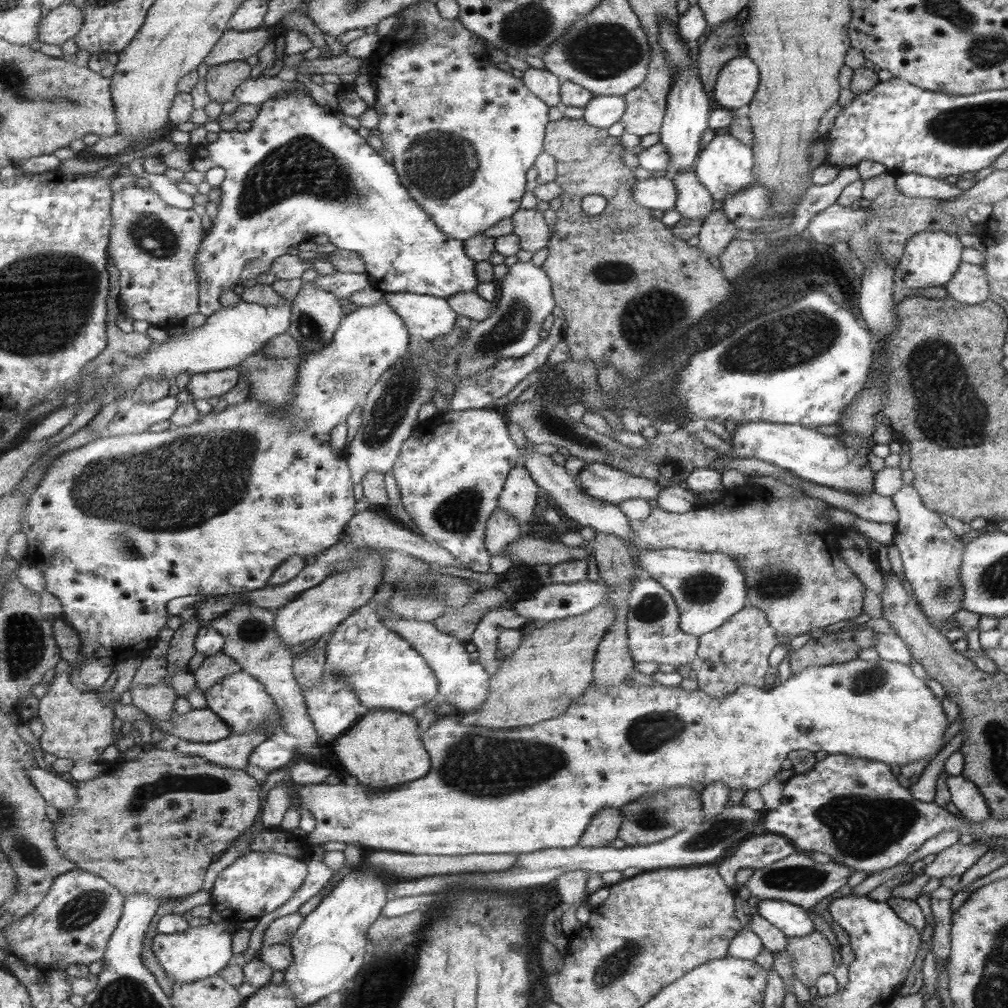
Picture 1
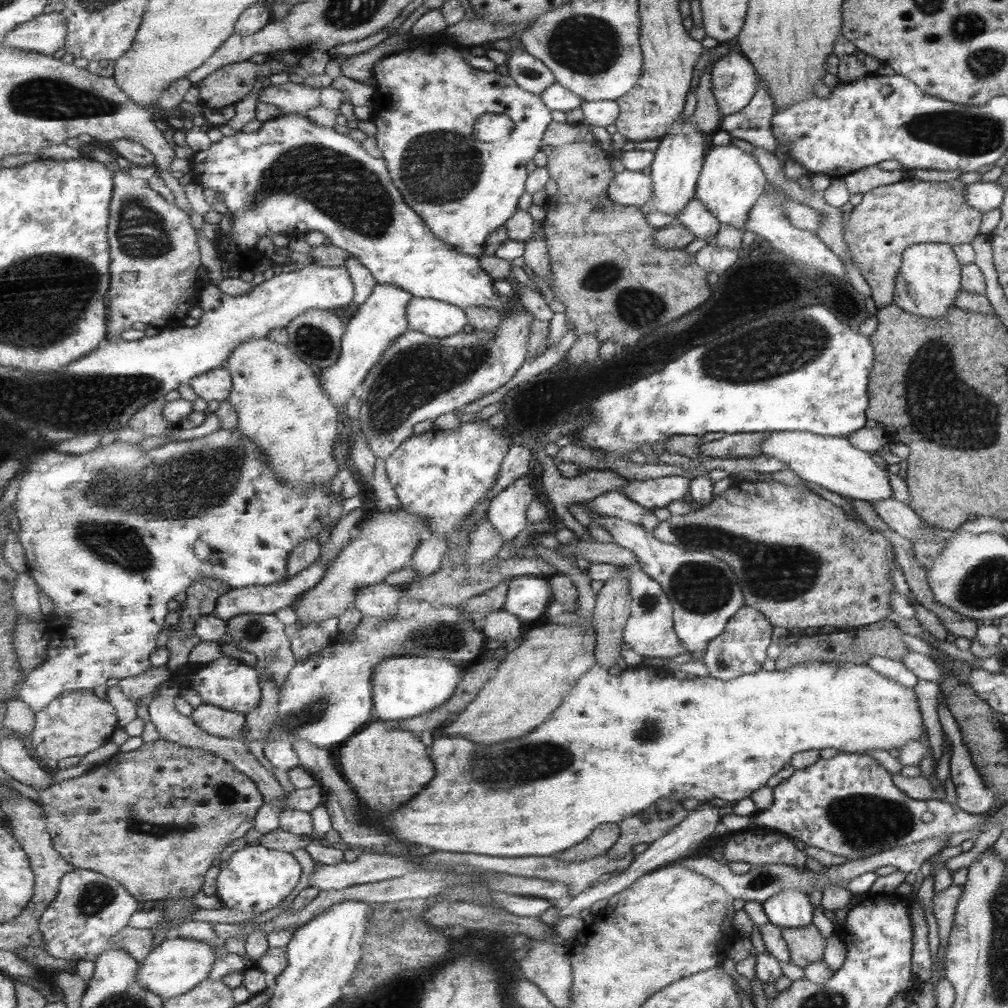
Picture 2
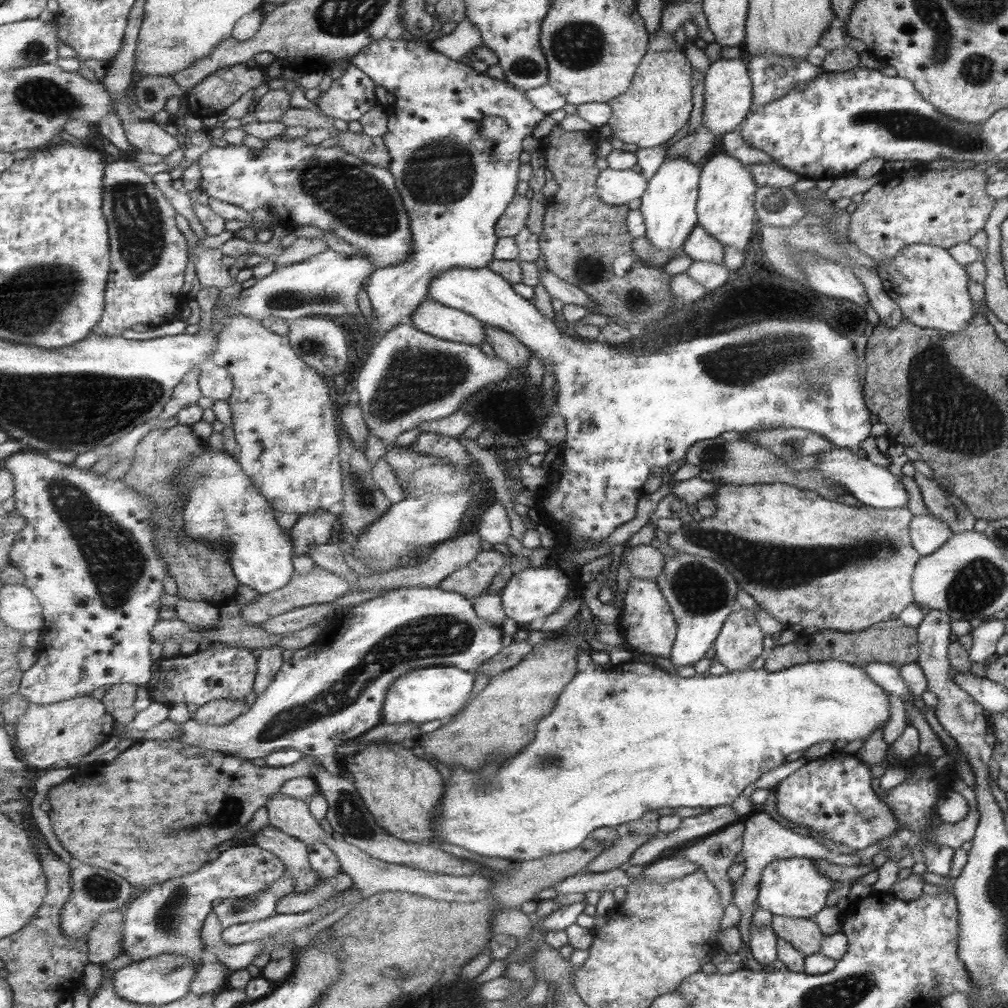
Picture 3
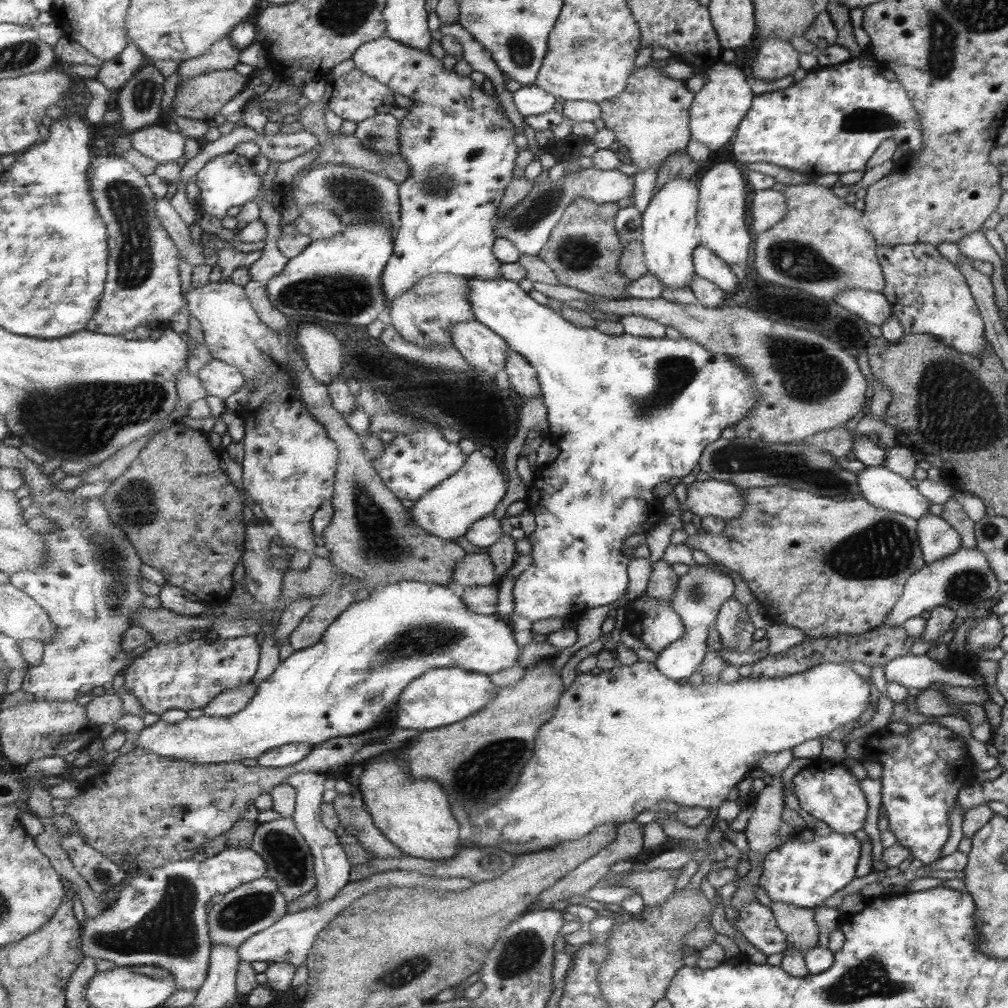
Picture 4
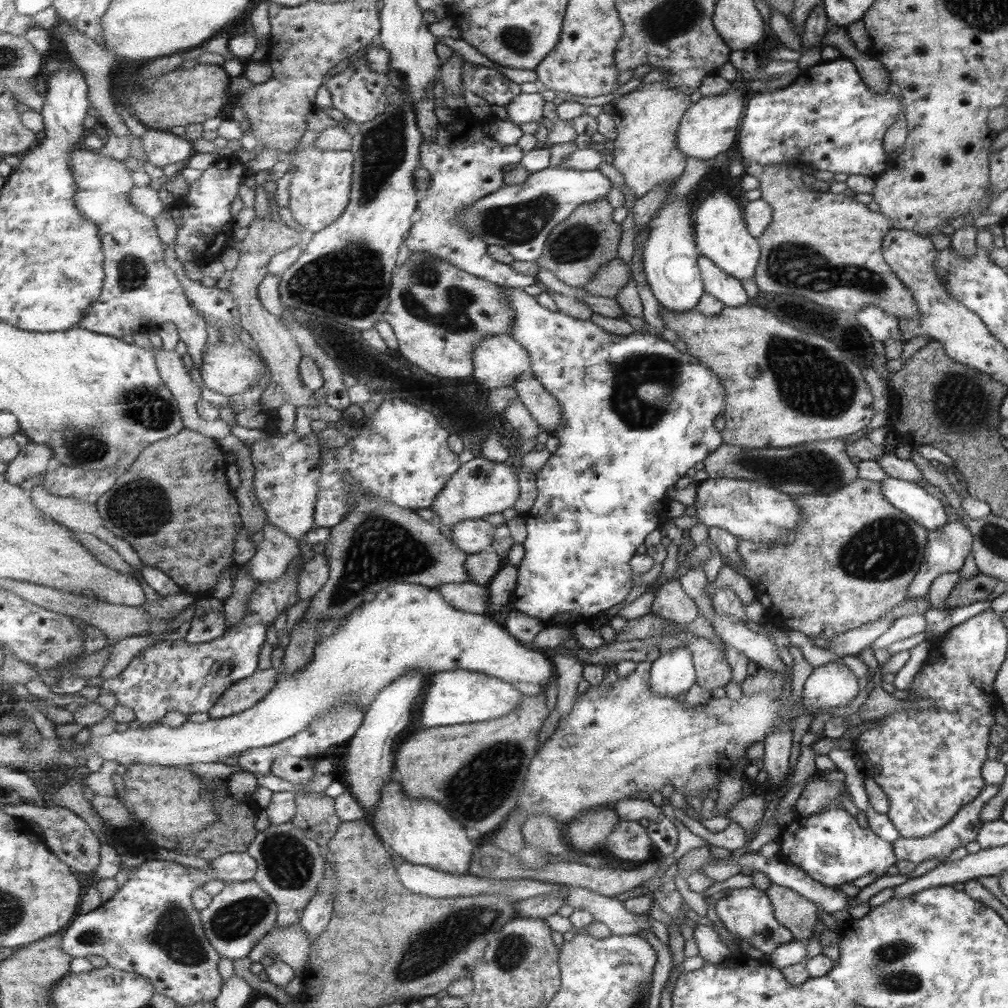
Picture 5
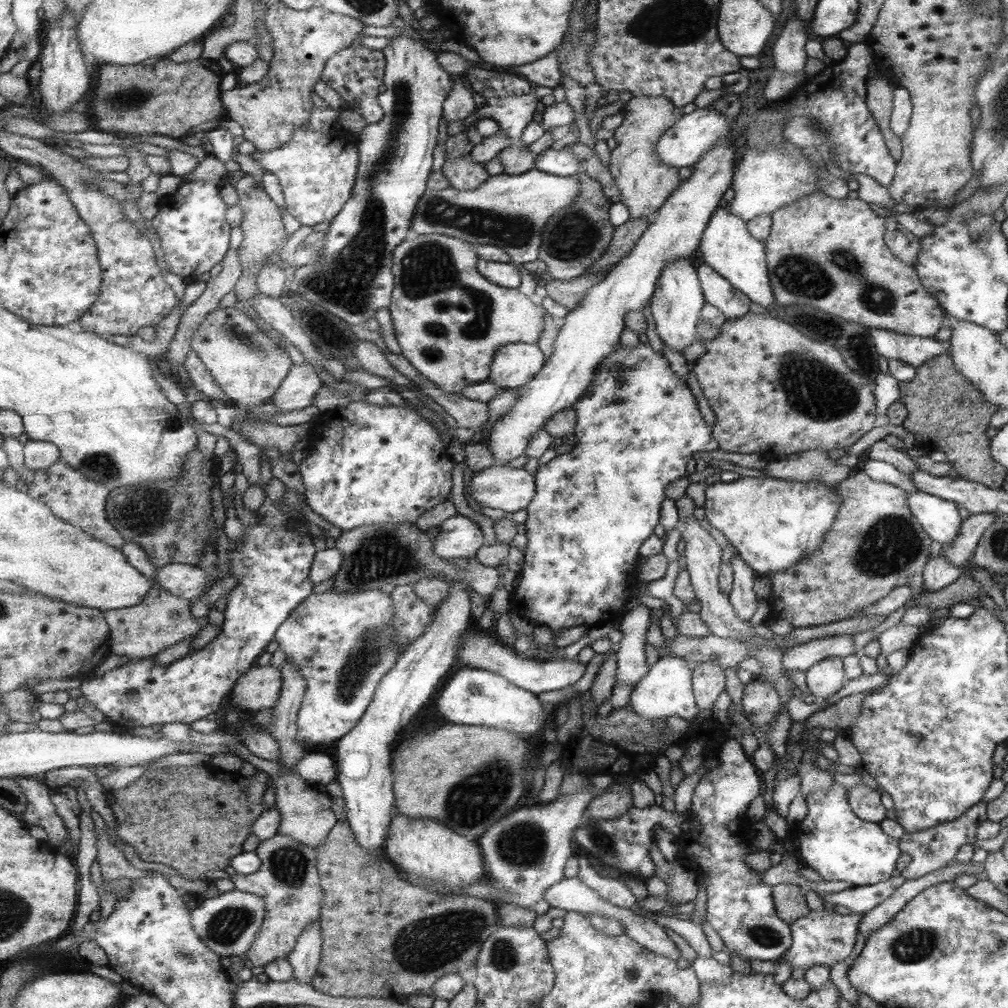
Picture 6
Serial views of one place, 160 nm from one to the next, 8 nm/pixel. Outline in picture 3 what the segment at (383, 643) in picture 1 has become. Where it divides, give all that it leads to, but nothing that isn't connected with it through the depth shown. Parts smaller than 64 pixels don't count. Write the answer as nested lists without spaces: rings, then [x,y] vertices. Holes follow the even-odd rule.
[[[427,667],[401,675],[388,688],[388,698],[385,699],[384,704],[383,722],[387,724],[403,724],[403,722],[425,724],[425,722],[431,722],[431,720],[450,719],[472,700],[469,698],[469,694],[473,690],[474,678],[474,672],[457,667]]]

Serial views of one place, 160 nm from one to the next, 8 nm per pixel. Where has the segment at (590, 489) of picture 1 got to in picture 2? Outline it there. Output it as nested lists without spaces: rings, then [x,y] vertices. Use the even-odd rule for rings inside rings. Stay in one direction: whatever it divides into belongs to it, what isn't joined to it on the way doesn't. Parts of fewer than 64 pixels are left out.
[[[665,476],[655,480],[631,480],[622,493],[643,509],[667,508],[674,500],[681,500],[691,489],[691,478]]]

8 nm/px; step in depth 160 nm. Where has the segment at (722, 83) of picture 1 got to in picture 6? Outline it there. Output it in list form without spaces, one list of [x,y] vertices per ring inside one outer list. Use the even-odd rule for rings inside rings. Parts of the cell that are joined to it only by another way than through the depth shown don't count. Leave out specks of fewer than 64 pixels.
[[[696,108],[694,111],[684,114],[683,118],[674,124],[659,142],[660,159],[671,166],[685,168],[694,166],[705,156],[705,153],[719,141],[729,136],[730,128],[727,128],[727,120],[713,108]]]

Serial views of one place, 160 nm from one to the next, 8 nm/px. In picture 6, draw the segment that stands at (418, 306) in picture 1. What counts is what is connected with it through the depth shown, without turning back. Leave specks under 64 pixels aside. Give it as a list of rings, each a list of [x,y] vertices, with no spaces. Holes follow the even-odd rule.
[[[505,344],[493,359],[489,382],[503,389],[523,388],[541,373],[545,364],[539,344]]]

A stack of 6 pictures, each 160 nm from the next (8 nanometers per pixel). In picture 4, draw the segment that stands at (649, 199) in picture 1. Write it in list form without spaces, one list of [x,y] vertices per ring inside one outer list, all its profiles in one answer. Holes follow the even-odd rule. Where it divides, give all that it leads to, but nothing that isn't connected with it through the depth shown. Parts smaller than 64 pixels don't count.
[[[595,166],[585,169],[571,169],[567,175],[555,181],[554,185],[547,179],[531,191],[526,199],[509,212],[498,211],[495,217],[495,232],[498,238],[509,238],[523,255],[539,255],[550,239],[553,229],[560,222],[567,207],[579,197],[587,197],[597,204],[615,204],[625,200],[634,192],[635,180],[619,170],[601,170]]]

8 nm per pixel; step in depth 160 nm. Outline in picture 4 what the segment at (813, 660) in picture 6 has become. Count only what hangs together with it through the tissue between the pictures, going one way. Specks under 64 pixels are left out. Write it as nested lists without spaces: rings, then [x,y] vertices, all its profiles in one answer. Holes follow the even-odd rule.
[[[976,546],[973,548],[959,547],[949,556],[924,564],[904,584],[903,594],[881,626],[899,626],[909,618],[917,617],[921,612],[929,612],[935,607],[945,607],[957,612],[963,619],[973,614],[973,611],[985,600],[995,598],[1000,581],[996,573],[989,568],[988,560]]]

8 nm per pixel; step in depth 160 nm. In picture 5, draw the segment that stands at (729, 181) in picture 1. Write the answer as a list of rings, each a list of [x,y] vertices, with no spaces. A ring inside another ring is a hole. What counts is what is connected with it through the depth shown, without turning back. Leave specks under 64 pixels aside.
[[[720,178],[715,180],[711,190],[705,192],[704,199],[694,213],[696,214],[696,241],[700,254],[705,255],[705,258],[711,260],[717,268],[737,280],[741,281],[751,277],[753,279],[756,264],[760,258],[759,242],[755,242],[751,234],[747,234],[739,204],[721,184]]]

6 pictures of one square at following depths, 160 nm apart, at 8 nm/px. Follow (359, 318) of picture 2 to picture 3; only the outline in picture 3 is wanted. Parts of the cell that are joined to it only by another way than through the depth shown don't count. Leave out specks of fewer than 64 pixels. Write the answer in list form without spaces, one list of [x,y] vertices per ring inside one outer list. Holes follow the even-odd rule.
[[[382,38],[375,41],[368,47],[365,47],[357,56],[354,56],[351,60],[351,64],[357,66],[366,72],[375,84],[383,86],[394,96],[394,104],[392,107],[386,107],[385,111],[388,114],[388,131],[382,138],[385,140],[385,146],[391,153],[392,163],[390,171],[396,177],[396,185],[403,197],[405,206],[408,208],[407,212],[410,214],[412,222],[414,247],[413,252],[410,254],[410,258],[402,264],[397,266],[391,266],[390,268],[375,268],[373,274],[369,276],[367,280],[366,289],[370,296],[374,311],[372,317],[365,320],[365,334],[371,334],[373,336],[374,344],[377,344],[380,338],[385,337],[390,330],[393,330],[396,326],[399,326],[403,322],[410,322],[412,314],[422,305],[430,294],[430,284],[433,277],[437,276],[440,272],[448,271],[457,267],[461,268],[485,268],[489,266],[494,258],[494,252],[499,242],[499,237],[496,233],[496,226],[499,219],[504,216],[505,211],[510,207],[510,204],[516,199],[517,186],[519,186],[520,180],[520,168],[521,168],[521,154],[523,154],[523,142],[525,138],[533,137],[535,128],[545,120],[545,111],[537,108],[532,100],[526,95],[526,91],[518,89],[515,85],[511,85],[507,80],[499,80],[491,78],[487,73],[479,73],[475,68],[472,68],[460,61],[451,60],[451,58],[437,52],[431,45],[431,42],[423,42],[420,40],[405,40],[405,39],[391,39]],[[502,116],[509,122],[510,130],[503,139],[499,141],[487,142],[485,137],[478,131],[481,122],[485,120],[485,117]]]

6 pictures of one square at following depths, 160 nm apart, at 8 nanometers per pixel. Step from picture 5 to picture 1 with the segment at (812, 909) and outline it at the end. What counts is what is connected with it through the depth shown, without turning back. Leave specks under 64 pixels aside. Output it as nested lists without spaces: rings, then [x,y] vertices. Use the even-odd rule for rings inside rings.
[[[817,930],[803,938],[789,939],[785,949],[791,956],[794,978],[807,988],[814,986],[820,976],[833,969],[832,946]]]

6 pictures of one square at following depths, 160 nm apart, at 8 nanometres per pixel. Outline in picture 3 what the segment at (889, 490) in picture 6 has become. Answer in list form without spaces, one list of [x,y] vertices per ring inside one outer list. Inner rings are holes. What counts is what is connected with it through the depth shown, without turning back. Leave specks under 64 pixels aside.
[[[730,482],[719,485],[712,494],[712,499],[716,504],[714,515],[701,518],[695,517],[689,523],[682,524],[680,529],[667,536],[668,544],[679,553],[706,556],[709,560],[717,561],[732,572],[743,592],[747,592],[758,606],[763,608],[769,616],[780,624],[815,626],[819,630],[829,628],[837,632],[855,632],[872,627],[876,623],[896,620],[899,612],[908,604],[912,603],[912,574],[919,562],[920,553],[912,547],[908,524],[912,520],[911,512],[906,506],[892,509],[873,508],[862,505],[859,508],[839,504],[832,500],[827,500],[812,490],[793,488],[785,484],[751,484],[737,486]]]

